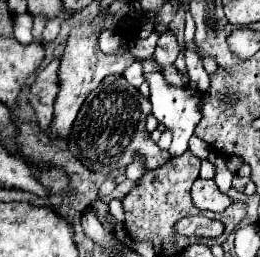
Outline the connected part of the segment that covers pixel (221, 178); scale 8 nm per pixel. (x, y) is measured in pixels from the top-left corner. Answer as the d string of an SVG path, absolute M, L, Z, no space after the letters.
M211 150L211 154L209 154L207 160L215 166L215 182L217 182L217 186L219 186L223 192L227 192L227 190L231 188L231 178L233 178L233 174L231 174L229 168L227 168L227 160L221 158L221 154L217 154L217 152L213 152L213 150Z

